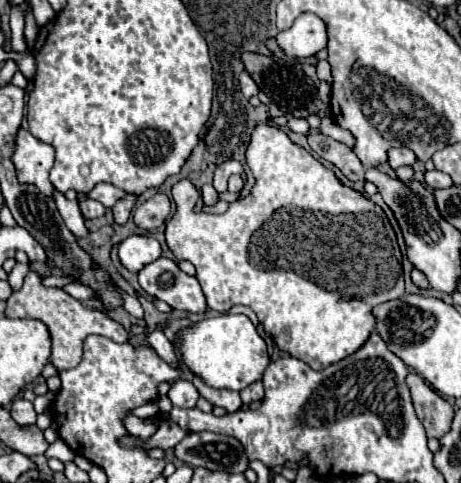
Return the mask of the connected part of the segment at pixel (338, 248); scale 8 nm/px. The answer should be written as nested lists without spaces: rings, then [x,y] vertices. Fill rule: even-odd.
[[[259,124],[253,132],[253,138],[251,138],[251,144],[247,146],[247,164],[249,168],[253,170],[257,182],[251,190],[251,194],[243,200],[237,200],[237,202],[231,202],[229,210],[223,212],[223,214],[207,214],[207,212],[177,212],[169,222],[167,222],[167,230],[165,230],[165,238],[167,238],[167,246],[169,250],[175,254],[177,260],[187,260],[195,266],[197,270],[197,280],[203,288],[203,294],[207,298],[207,306],[215,312],[229,312],[231,306],[235,304],[245,304],[249,306],[259,322],[263,324],[265,332],[271,334],[271,338],[275,340],[275,344],[289,352],[291,356],[303,360],[305,364],[309,364],[313,370],[323,370],[351,354],[355,354],[369,338],[369,334],[375,330],[377,326],[377,318],[373,316],[373,308],[379,306],[381,302],[389,302],[389,300],[397,300],[403,296],[403,270],[401,270],[401,252],[399,252],[399,246],[397,246],[397,238],[395,238],[395,232],[391,230],[391,226],[385,222],[385,212],[369,202],[363,194],[343,186],[335,174],[331,170],[327,170],[319,160],[315,160],[307,150],[303,150],[301,146],[293,144],[287,134],[275,126],[269,126],[269,124]],[[319,260],[335,260],[335,290],[327,290],[323,286],[323,280],[319,276],[319,270],[321,272],[327,272],[329,268],[327,266],[321,266]]]

